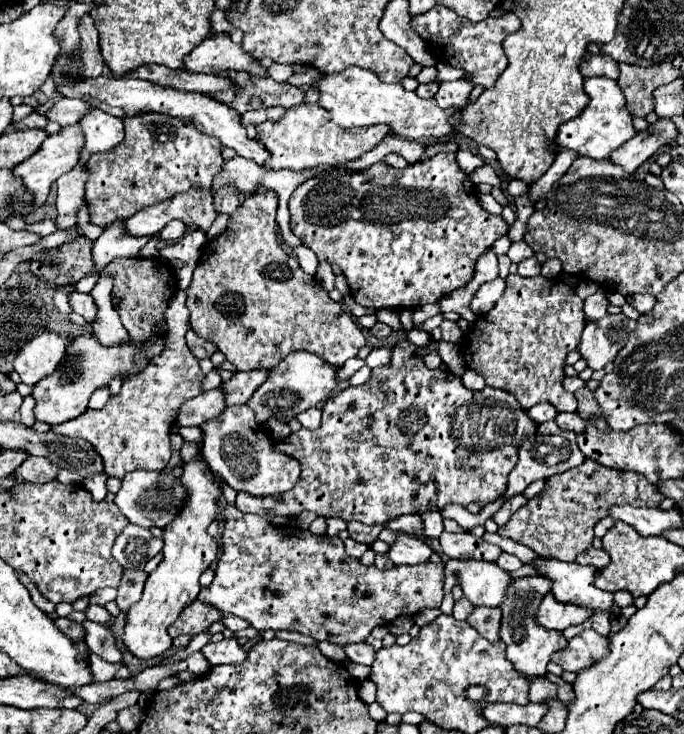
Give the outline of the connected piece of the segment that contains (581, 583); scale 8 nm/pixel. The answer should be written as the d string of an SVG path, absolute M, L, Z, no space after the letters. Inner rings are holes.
M536 556L532 566L540 576L552 582L550 592L558 602L588 606L594 612L610 612L610 608L614 606L614 596L594 586L594 578L598 572L594 566L582 566L578 562L562 562L542 556Z

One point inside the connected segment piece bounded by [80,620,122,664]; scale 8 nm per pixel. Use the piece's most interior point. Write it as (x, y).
(100, 641)

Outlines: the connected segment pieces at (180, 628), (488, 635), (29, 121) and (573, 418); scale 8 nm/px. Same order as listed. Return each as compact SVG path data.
M192 602L190 606L186 606L180 614L180 618L176 618L176 622L168 628L168 634L172 638L180 636L180 634L188 634L188 636L196 636L200 632L204 632L210 624L214 622L220 622L222 620L222 614L212 608L212 606L206 606L202 602Z
M476 606L472 610L472 614L466 618L466 622L476 628L486 640L490 642L496 642L498 640L498 628L500 628L500 610L496 608L482 608L482 606Z
M32 112L30 116L26 116L24 120L20 120L20 122L16 122L16 124L12 124L14 128L18 128L18 130L28 130L28 128L44 128L48 124L48 120L46 118L42 118L38 112Z
M560 412L556 416L556 424L560 426L560 430L570 430L570 432L584 432L584 420L578 416L578 412Z

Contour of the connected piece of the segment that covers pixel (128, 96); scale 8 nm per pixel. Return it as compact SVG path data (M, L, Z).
M98 76L98 78L84 78L80 82L76 82L74 86L56 86L56 90L60 94L64 94L66 98L82 98L86 100L90 106L100 108L112 116L136 116L142 112L162 112L174 118L184 118L190 120L192 124L196 124L196 128L208 136L218 138L224 146L232 148L238 156L242 158L250 158L254 160L258 166L264 166L264 162L268 160L268 150L264 150L256 140L246 138L246 130L240 126L240 114L236 110L232 110L230 106L212 100L206 94L198 94L198 92L182 92L182 90L174 90L174 88L162 88L158 84L140 80L140 78L114 78L114 76Z

